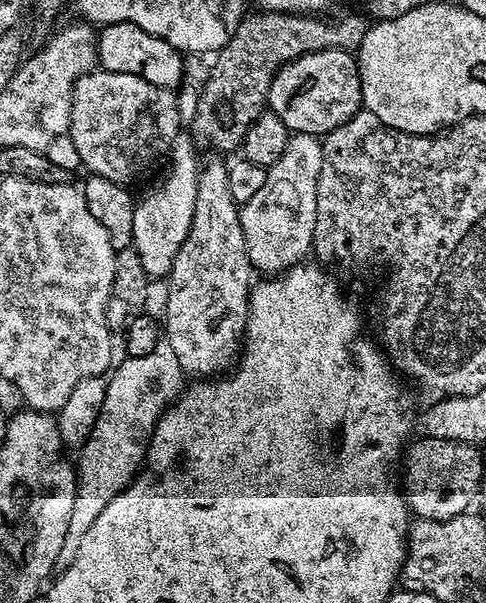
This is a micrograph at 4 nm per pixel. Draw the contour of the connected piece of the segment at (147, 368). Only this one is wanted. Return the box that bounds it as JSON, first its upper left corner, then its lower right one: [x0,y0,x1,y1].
[54,337,184,576]

